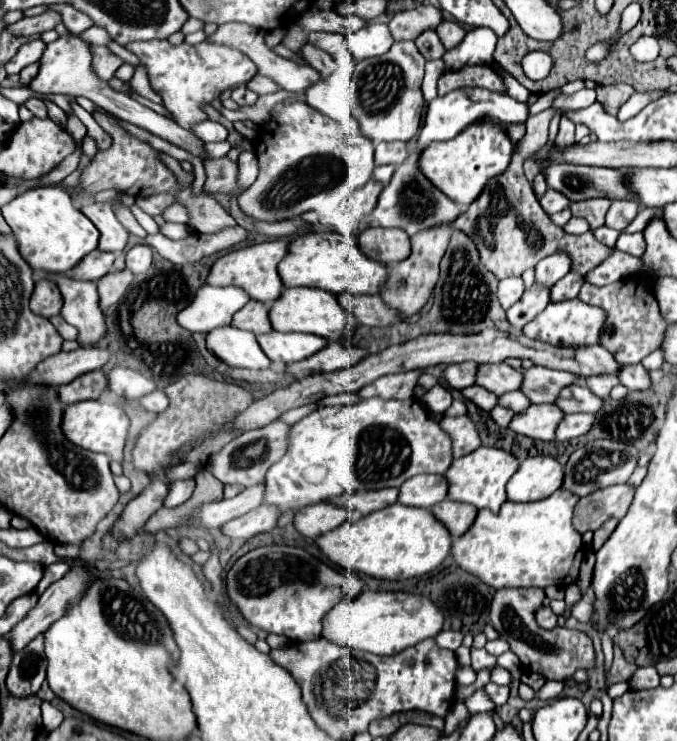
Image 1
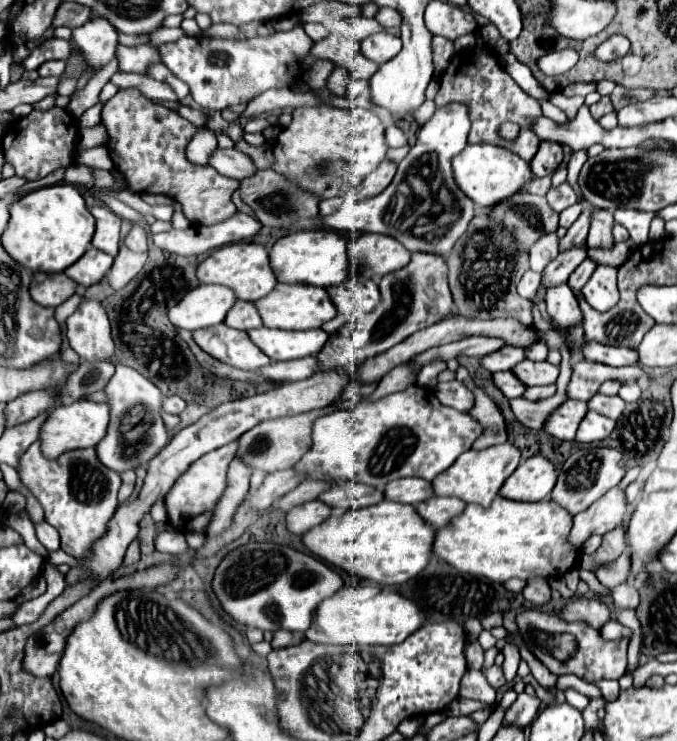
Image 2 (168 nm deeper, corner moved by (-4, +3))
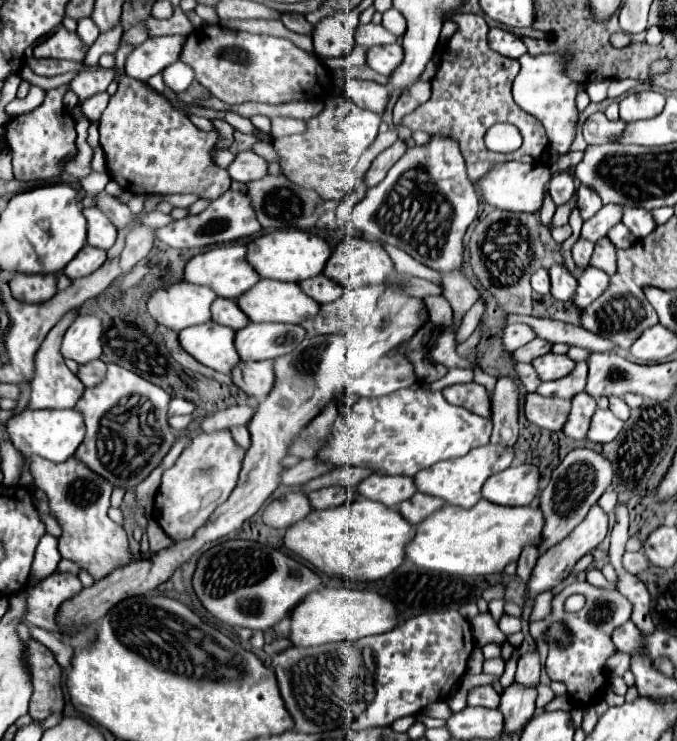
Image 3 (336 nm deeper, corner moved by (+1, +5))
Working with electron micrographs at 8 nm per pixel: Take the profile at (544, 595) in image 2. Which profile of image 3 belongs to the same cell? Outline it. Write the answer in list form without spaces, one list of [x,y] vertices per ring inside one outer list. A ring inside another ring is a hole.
[[[534,545],[524,547],[524,551],[520,553],[520,559],[518,559],[518,577],[522,581],[530,579],[530,573],[532,573],[532,569],[536,565],[536,559],[538,559],[538,549]]]

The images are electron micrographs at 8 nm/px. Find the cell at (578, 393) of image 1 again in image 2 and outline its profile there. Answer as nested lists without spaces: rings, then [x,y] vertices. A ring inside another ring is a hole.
[[[595,393],[589,401],[587,401],[587,407],[591,411],[597,411],[601,415],[607,415],[609,419],[617,419],[625,407],[625,401],[621,397],[607,397],[607,395],[601,395],[601,393]]]

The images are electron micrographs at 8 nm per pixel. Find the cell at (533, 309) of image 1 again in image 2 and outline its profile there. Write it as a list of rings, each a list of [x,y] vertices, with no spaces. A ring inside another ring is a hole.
[[[585,249],[579,251],[567,251],[563,255],[557,255],[557,259],[553,259],[545,271],[541,273],[541,283],[539,289],[551,289],[557,287],[561,283],[567,283],[569,275],[573,273],[573,269],[587,257]]]

